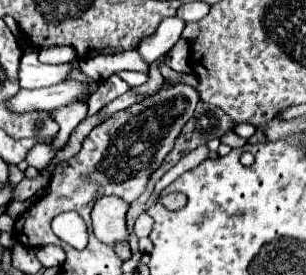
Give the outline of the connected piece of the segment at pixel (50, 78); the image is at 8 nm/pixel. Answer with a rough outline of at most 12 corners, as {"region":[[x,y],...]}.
{"region":[[34,50],[20,60],[20,88],[62,82],[72,64],[42,64]]}

